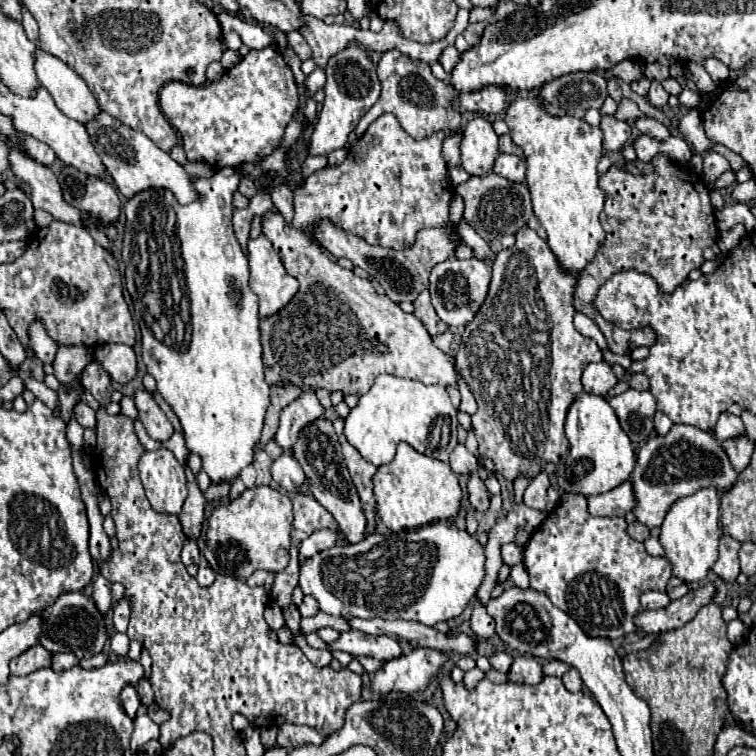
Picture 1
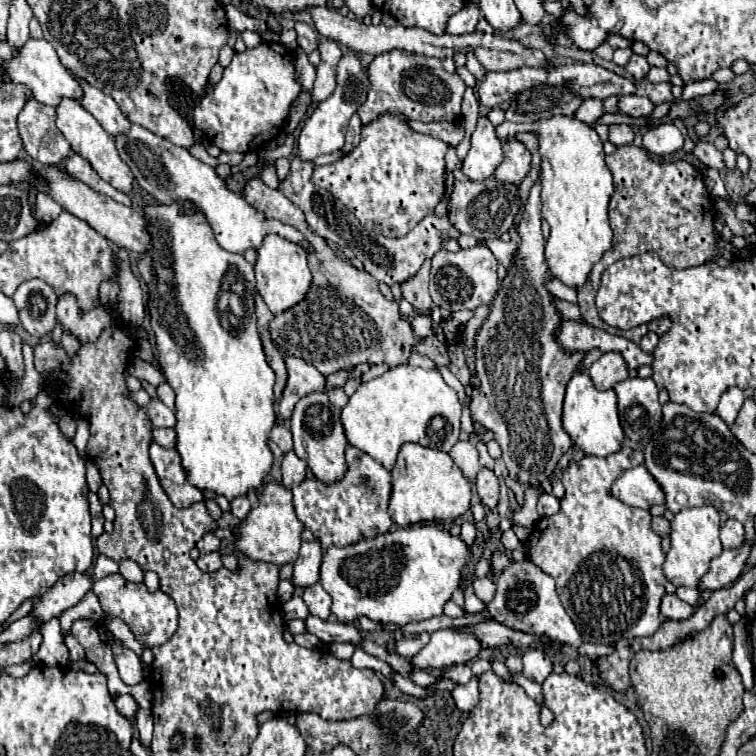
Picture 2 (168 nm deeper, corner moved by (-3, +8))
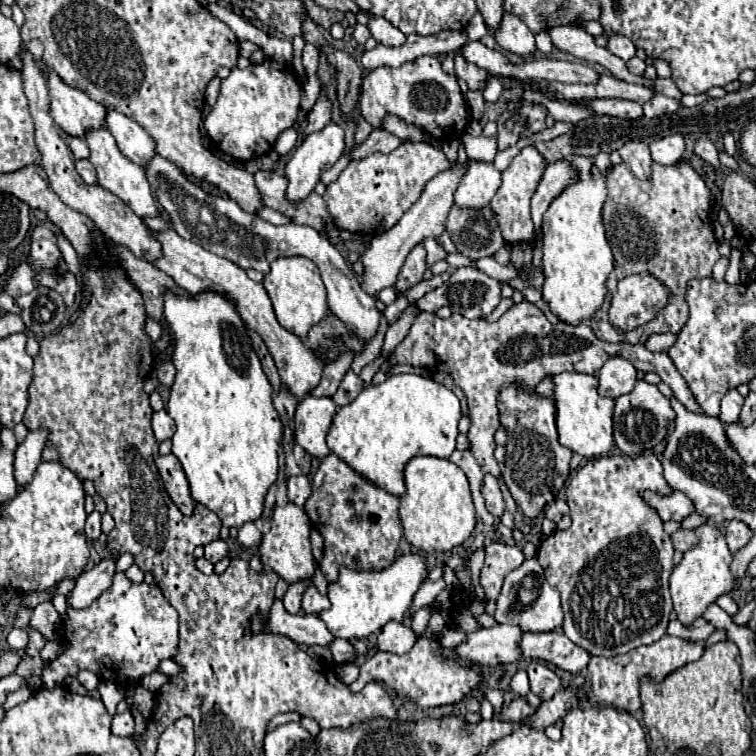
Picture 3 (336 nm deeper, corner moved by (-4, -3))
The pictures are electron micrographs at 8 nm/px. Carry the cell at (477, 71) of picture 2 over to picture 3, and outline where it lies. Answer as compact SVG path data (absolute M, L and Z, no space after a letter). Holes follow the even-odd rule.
M491 77L491 79L487 81L485 89L483 89L483 97L485 97L485 101L495 103L495 101L501 99L501 91L503 91L503 85L499 83L499 79L493 79L493 77Z

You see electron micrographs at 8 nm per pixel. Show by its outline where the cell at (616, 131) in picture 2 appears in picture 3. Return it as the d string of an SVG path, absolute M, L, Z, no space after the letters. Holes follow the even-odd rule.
M629 141L619 149L623 163L635 173L637 179L645 181L651 175L651 153L649 153L649 145L643 141Z

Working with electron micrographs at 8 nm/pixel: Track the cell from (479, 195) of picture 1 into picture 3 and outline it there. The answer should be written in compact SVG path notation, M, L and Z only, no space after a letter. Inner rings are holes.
M451 207L449 217L447 217L447 233L451 237L451 241L455 243L455 249L459 255L475 261L479 257L491 257L499 247L505 245L499 227L493 219L493 211L491 207L485 209L459 209L459 207Z

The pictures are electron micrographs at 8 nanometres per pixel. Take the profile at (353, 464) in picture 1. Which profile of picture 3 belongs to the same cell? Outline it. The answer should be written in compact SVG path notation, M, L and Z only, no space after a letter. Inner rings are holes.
M329 453L311 481L313 493L305 503L305 513L325 539L319 569L329 583L335 583L341 567L359 571L383 571L393 563L403 535L399 521L399 499L357 475L345 461Z

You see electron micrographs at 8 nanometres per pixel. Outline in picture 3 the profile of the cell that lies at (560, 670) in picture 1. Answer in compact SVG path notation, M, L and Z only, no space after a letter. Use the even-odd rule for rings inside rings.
M730 594L719 597L716 604L733 617L738 612L738 605L735 603Z

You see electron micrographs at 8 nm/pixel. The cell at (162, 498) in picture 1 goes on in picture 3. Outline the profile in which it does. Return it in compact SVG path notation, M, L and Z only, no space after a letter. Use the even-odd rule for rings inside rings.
M165 455L165 457L157 457L155 463L159 467L159 475L173 503L179 507L183 515L191 515L195 509L195 501L191 499L189 483L187 483L187 477L179 459L175 455Z

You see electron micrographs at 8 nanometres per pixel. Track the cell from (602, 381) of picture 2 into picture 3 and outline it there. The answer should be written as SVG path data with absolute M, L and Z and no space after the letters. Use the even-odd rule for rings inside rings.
M611 357L597 373L599 395L617 399L617 397L629 393L635 387L635 381L637 381L635 375L637 375L637 369L627 359Z

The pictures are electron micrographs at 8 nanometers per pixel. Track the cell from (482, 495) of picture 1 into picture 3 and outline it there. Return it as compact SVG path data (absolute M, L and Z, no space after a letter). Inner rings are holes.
M485 475L481 493L483 493L483 499L485 499L485 505L487 505L489 513L495 515L495 517L501 517L503 515L503 509L505 509L505 503L503 503L501 489L497 485L497 479L493 475Z

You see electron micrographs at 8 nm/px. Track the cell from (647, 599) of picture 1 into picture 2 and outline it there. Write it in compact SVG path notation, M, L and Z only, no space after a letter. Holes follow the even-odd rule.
M664 594L660 604L660 614L672 620L686 620L688 616L692 616L692 606L682 602L676 594Z

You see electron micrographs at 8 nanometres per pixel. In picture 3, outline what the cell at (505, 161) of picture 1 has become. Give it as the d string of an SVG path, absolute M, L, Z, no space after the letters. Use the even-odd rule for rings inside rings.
M527 145L519 151L519 155L511 161L511 165L501 173L501 187L495 193L495 197L491 199L491 211L497 219L497 225L501 227L501 235L505 239L505 243L513 245L513 243L533 243L535 241L535 227L531 221L531 197L533 191L537 189L537 183L541 181L541 171L545 171L547 163L543 159L543 155L533 147Z

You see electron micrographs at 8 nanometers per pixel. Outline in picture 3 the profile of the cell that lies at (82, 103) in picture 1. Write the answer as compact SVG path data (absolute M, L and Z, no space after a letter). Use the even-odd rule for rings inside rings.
M107 113L107 131L115 137L119 151L137 165L143 165L157 155L153 137L139 123L125 117L123 113Z

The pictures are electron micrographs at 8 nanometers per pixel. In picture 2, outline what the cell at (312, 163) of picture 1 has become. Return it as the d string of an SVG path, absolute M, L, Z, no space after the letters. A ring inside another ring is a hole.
M294 156L290 162L290 172L288 172L286 180L278 186L278 190L296 208L300 208L304 212L310 230L314 230L324 240L334 242L336 246L350 248L356 254L356 258L362 260L364 270L368 274L372 274L378 282L394 286L394 284L402 284L404 280L410 280L422 268L426 258L432 258L438 250L444 248L444 242L448 238L460 236L460 232L456 232L456 226L448 220L448 206L446 206L444 216L436 216L436 214L426 216L424 220L420 220L420 224L416 224L416 228L412 228L402 238L388 238L388 236L382 236L376 232L368 232L356 220L356 216L352 216L352 212L348 212L344 208L344 204L340 204L340 200L336 200L330 192L326 192L310 182L312 170L314 170L312 162L306 162L306 160L300 160L300 156Z

